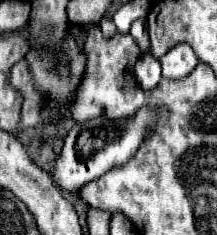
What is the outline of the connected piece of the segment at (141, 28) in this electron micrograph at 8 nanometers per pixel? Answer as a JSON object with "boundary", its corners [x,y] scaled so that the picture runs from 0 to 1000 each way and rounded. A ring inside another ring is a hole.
{"boundary":[[[627,81],[627,89],[608,98],[608,115],[599,115],[599,149],[627,166],[627,183],[636,183],[636,200],[654,209],[654,226],[682,217],[682,157],[673,157],[673,140],[682,140],[673,81]]]}

